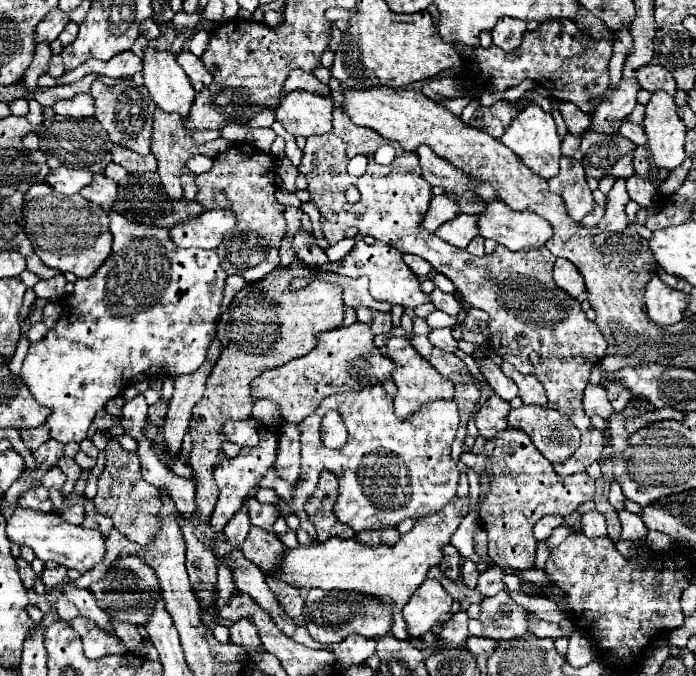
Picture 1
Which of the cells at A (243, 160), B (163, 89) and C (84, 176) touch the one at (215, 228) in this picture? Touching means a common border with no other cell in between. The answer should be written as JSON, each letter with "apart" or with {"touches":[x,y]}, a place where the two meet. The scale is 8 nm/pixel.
{"A":{"touches":[231,229]},"B":"apart","C":"apart"}

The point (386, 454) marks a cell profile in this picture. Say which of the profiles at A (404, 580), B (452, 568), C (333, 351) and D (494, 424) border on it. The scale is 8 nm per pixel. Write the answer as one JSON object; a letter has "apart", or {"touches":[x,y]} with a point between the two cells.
{"A":{"touches":[437,511]},"B":"apart","C":{"touches":[338,393]},"D":"apart"}

